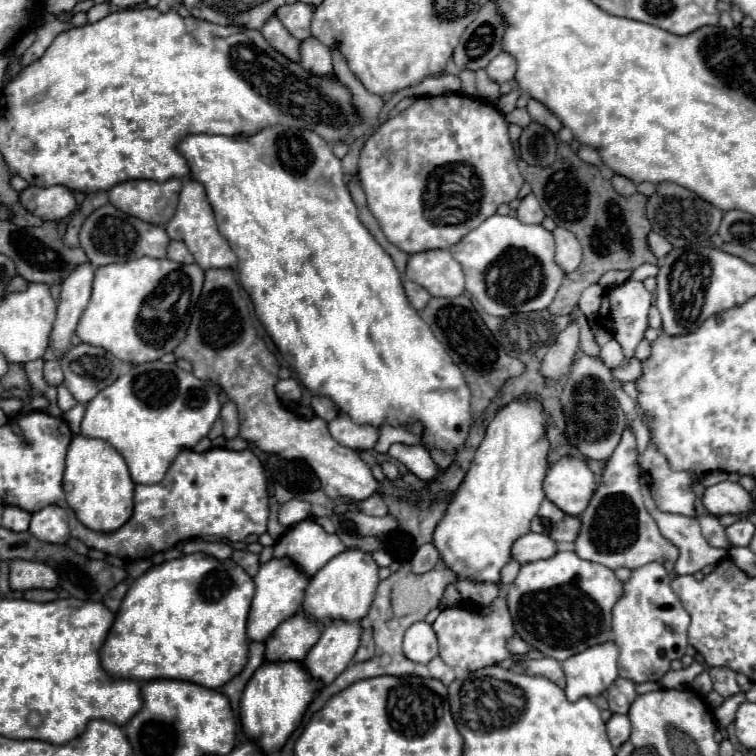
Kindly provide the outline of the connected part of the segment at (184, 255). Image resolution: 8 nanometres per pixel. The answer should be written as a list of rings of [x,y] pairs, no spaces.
[[[171,242],[169,244],[169,252],[167,252],[167,258],[173,260],[173,262],[181,262],[181,264],[193,264],[193,254],[189,254],[187,246],[183,242]]]

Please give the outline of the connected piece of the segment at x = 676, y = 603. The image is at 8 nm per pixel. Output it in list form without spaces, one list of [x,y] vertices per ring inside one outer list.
[[[651,562],[631,572],[625,594],[613,608],[613,642],[619,648],[619,676],[635,684],[659,682],[669,670],[671,660],[681,660],[687,648],[689,614],[671,590],[665,566]]]

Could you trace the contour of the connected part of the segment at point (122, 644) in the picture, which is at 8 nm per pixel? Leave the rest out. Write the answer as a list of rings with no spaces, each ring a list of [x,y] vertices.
[[[187,554],[153,566],[129,584],[107,640],[99,650],[101,666],[111,678],[141,682],[149,678],[185,678],[199,686],[221,688],[235,678],[247,662],[249,640],[245,624],[253,594],[253,580],[229,558],[217,560],[207,554]]]

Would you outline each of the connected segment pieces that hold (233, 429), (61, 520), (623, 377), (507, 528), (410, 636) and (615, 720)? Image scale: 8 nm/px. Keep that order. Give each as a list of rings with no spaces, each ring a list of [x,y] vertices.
[[[227,400],[221,408],[221,420],[223,420],[223,428],[225,428],[225,438],[235,438],[239,434],[239,412],[237,412],[237,406]]]
[[[47,506],[39,512],[33,512],[29,532],[43,542],[51,544],[65,544],[69,540],[69,526],[67,514],[61,506]]]
[[[631,362],[629,366],[625,366],[625,368],[615,368],[613,370],[613,376],[615,378],[619,378],[621,382],[637,382],[639,378],[641,378],[641,362],[637,364],[637,362]]]
[[[533,398],[507,404],[497,412],[495,420],[489,422],[487,434],[475,452],[469,472],[465,474],[455,496],[449,500],[447,510],[433,532],[433,544],[437,546],[447,570],[453,570],[457,576],[475,582],[491,580],[495,584],[501,580],[503,566],[511,562],[509,550],[513,550],[513,542],[521,538],[521,534],[529,532],[529,524],[545,498],[541,486],[547,472],[547,450],[549,450],[549,442],[545,438],[545,422],[547,416]]]
[[[415,622],[405,632],[403,654],[409,660],[421,662],[421,664],[427,664],[429,660],[433,660],[439,654],[437,652],[437,634],[435,634],[433,626],[427,622]]]
[[[613,714],[607,722],[607,734],[609,734],[609,742],[613,744],[613,748],[619,748],[623,742],[629,740],[629,718],[623,714]]]

